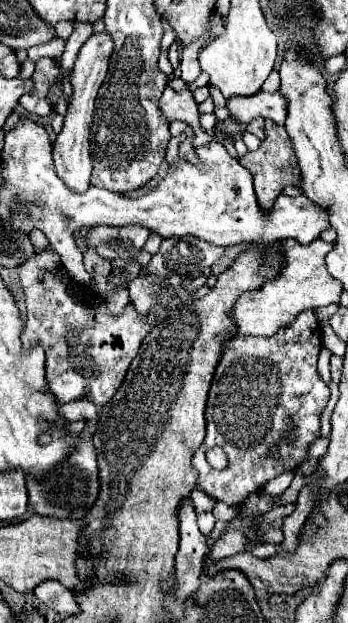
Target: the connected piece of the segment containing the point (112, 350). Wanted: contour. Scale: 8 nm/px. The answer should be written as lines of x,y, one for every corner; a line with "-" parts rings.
54,251
34,255
26,265
18,267
18,275
28,311
26,329
20,335
22,347
30,349
36,343
44,347
48,391
60,403
88,399
94,405
106,405
124,383
142,339
162,317
146,315
146,323
142,323
136,309
130,305
122,317
110,321
110,317
98,309
98,299
80,301
66,291
68,285
60,279
60,257

